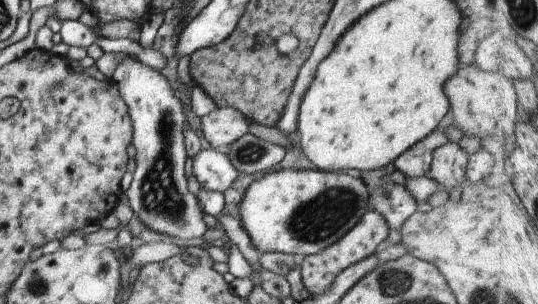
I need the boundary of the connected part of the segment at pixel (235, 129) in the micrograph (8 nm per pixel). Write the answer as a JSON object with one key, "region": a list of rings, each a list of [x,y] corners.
{"region":[[[217,106],[200,117],[199,129],[205,140],[215,149],[222,150],[247,133],[250,122],[241,112],[227,106]]]}

